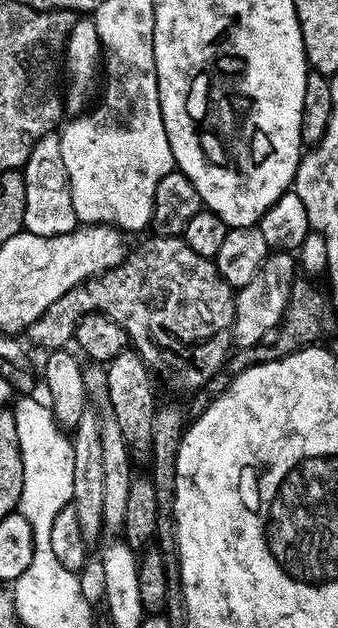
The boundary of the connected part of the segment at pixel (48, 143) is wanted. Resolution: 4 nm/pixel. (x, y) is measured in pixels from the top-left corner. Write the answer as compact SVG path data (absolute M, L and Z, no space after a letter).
M60 135L41 136L24 165L26 178L26 205L24 229L32 234L55 236L68 234L79 227L80 221L72 206L68 170L64 170L64 158L60 154Z

